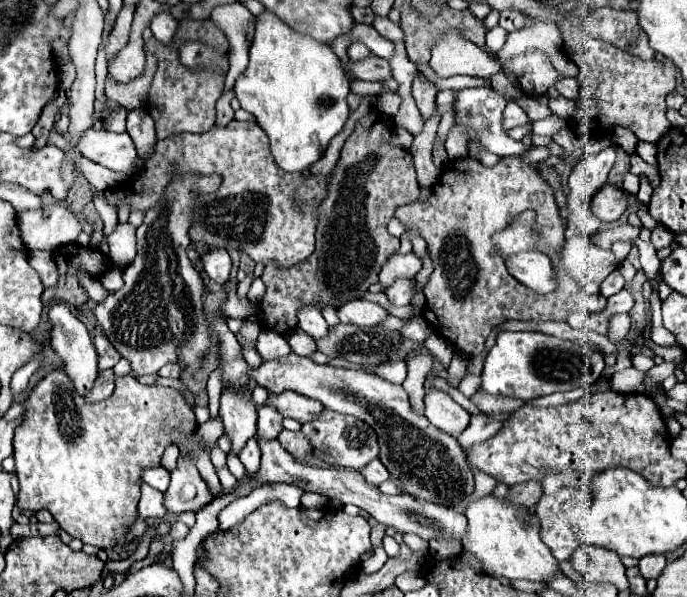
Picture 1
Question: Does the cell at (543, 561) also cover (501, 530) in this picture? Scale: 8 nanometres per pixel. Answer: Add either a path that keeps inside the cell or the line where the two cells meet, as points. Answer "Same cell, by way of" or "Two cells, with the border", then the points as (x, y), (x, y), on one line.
Same cell, by way of (529, 548)

